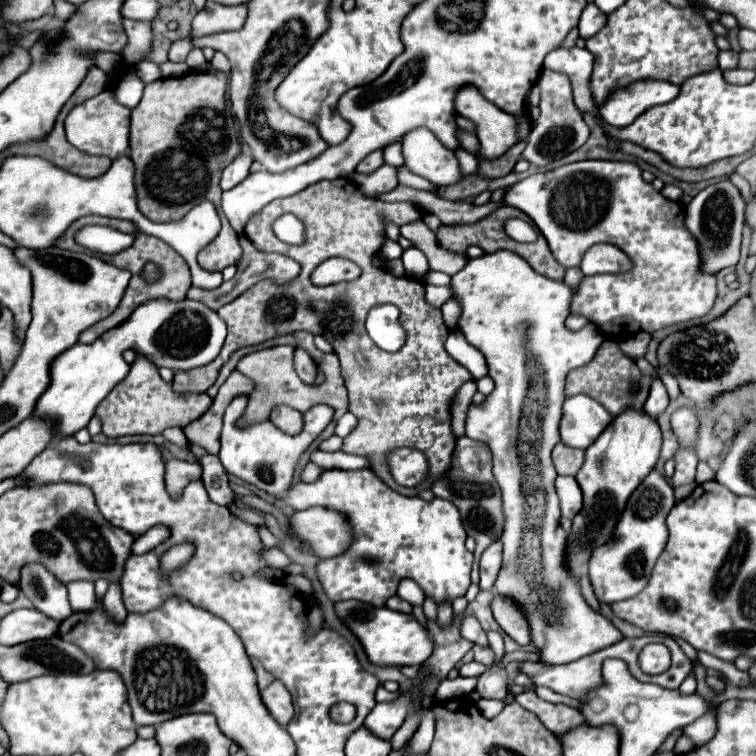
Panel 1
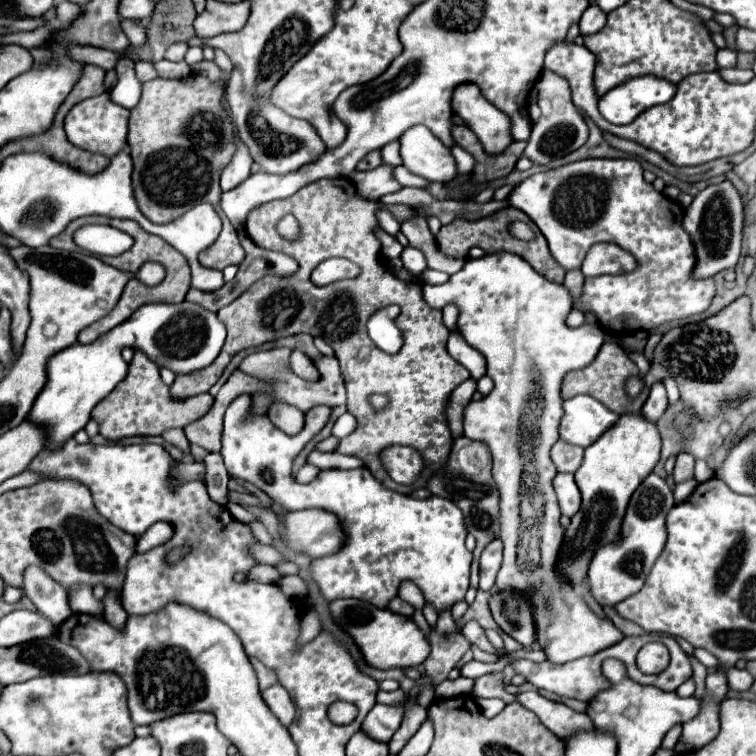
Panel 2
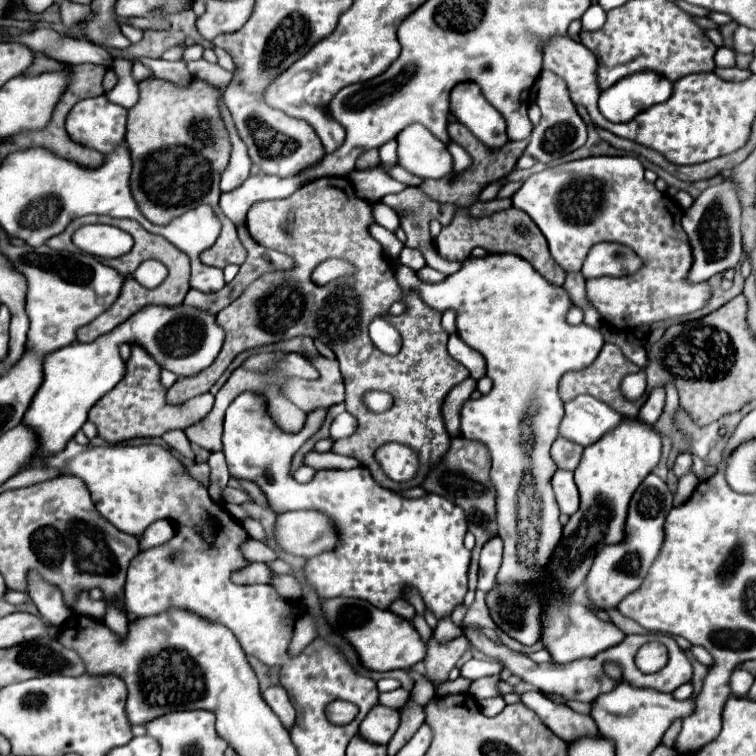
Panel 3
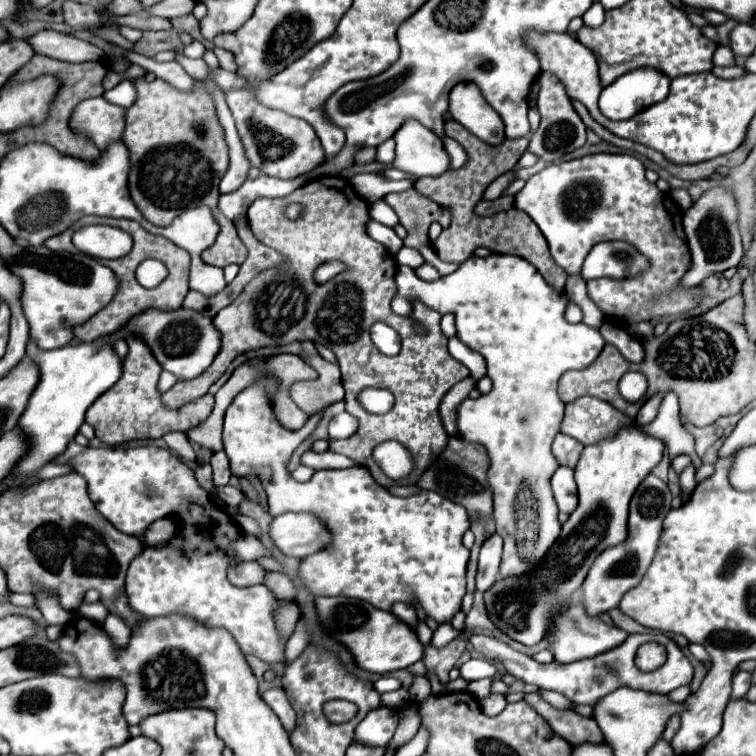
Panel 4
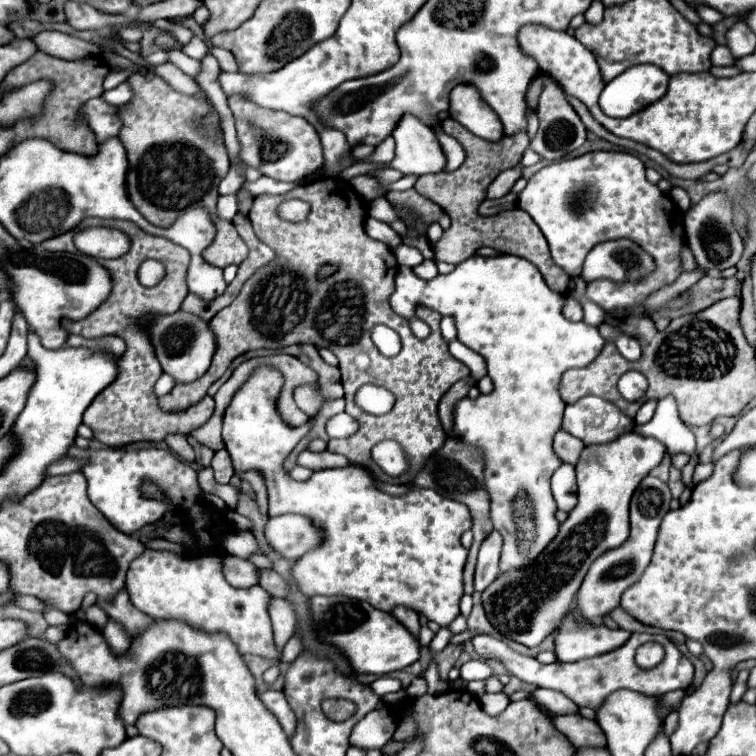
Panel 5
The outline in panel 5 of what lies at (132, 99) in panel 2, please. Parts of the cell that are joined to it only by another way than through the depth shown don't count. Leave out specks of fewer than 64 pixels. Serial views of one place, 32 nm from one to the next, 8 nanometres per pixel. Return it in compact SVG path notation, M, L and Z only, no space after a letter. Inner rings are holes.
M122 82L118 88L108 90L108 92L102 94L102 100L106 100L106 102L112 104L112 106L122 106L122 104L126 104L130 98L132 98L132 90L130 90L130 86L128 86L126 82Z

